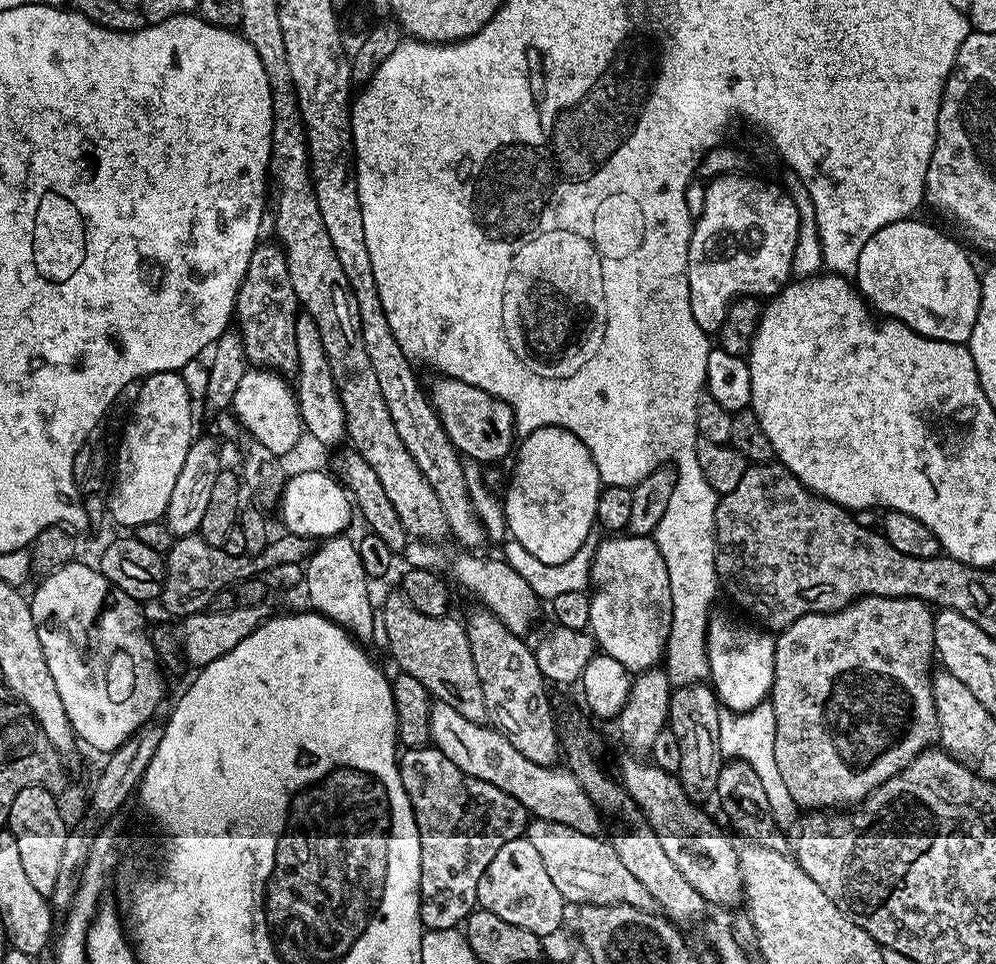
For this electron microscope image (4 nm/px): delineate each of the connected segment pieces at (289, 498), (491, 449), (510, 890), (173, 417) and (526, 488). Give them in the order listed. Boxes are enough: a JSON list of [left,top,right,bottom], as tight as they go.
[[278,470,354,540],[430,374,518,464],[476,835,566,938],[106,372,194,530],[502,424,602,564]]

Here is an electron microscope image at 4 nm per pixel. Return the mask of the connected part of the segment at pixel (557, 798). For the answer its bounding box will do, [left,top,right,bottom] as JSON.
[430,700,601,835]

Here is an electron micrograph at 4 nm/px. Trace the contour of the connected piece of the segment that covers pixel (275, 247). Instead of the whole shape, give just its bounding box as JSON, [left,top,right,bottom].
[234,242,299,374]

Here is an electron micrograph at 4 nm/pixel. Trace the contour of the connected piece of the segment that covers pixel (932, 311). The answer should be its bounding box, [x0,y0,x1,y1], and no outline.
[854,218,980,344]

